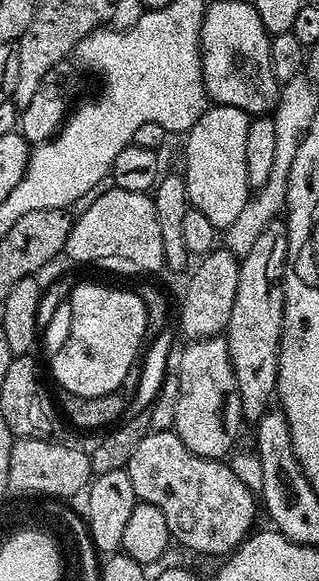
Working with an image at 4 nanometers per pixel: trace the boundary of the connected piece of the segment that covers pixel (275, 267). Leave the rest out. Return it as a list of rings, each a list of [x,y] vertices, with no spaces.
[[[283,220],[271,221],[258,235],[254,247],[240,258],[238,291],[226,330],[228,354],[242,399],[244,420],[255,423],[262,419],[274,401],[278,375],[280,332],[284,318],[284,272],[288,269],[288,227]]]

